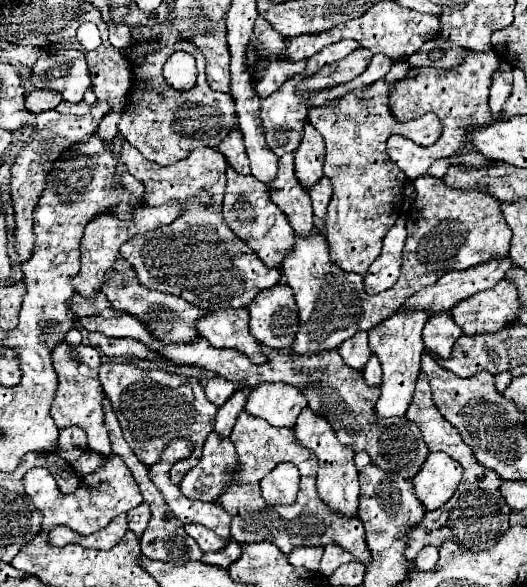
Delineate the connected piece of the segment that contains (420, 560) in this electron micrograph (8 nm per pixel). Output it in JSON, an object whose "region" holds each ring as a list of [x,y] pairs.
{"region":[[[425,547],[425,551],[421,551],[415,557],[415,569],[419,571],[431,571],[437,565],[437,549],[435,547]]]}

